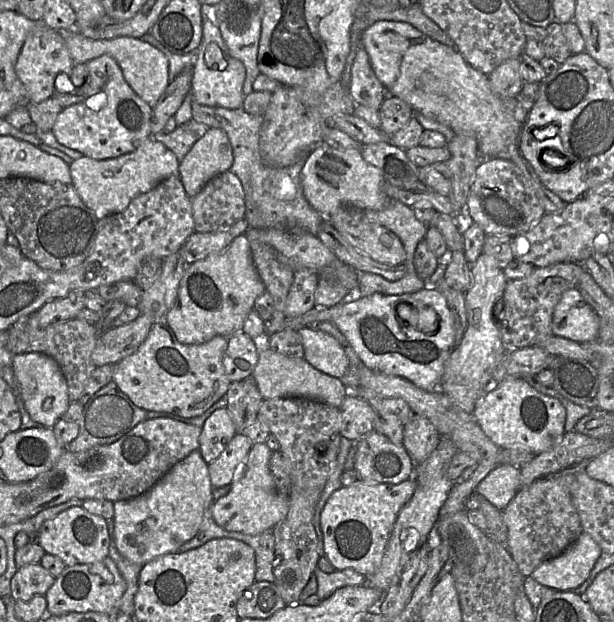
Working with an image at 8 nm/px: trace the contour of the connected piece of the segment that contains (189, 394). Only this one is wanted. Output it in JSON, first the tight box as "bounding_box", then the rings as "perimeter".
{"bounding_box":[113,320,231,417],"perimeter":[[[164,320],[155,321],[137,351],[114,364],[113,381],[136,406],[146,411],[198,417],[230,387],[231,381],[223,366],[227,346],[228,337],[222,335],[202,344],[182,344]]]}

